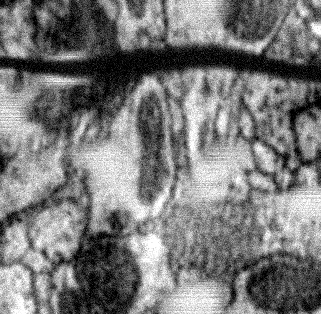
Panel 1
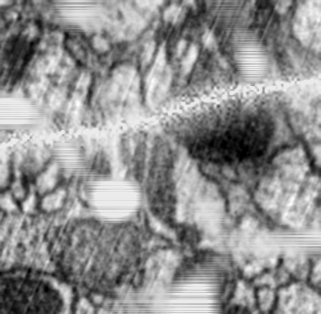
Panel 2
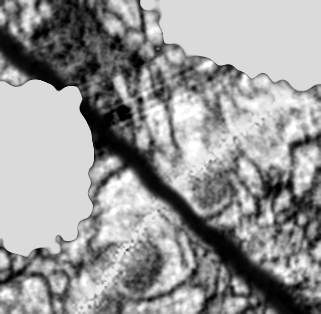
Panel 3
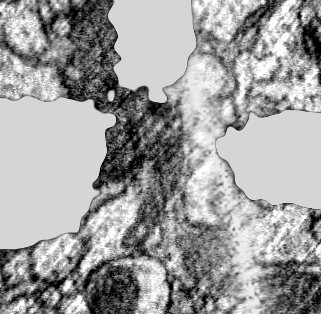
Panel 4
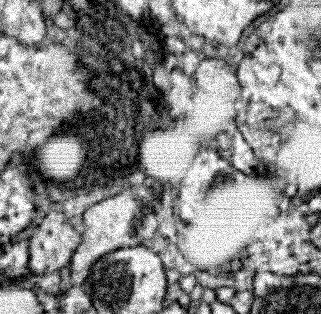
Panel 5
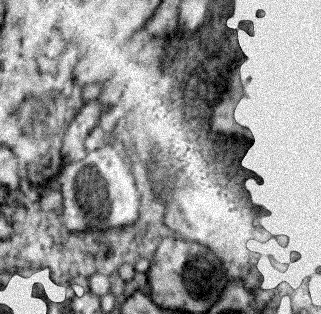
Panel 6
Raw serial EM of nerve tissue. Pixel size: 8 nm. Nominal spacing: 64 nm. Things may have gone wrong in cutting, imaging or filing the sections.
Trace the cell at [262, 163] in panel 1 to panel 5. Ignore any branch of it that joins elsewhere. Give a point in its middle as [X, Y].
[243, 160]

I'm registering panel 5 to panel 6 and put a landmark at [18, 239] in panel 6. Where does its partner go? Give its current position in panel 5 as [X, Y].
[295, 247]

